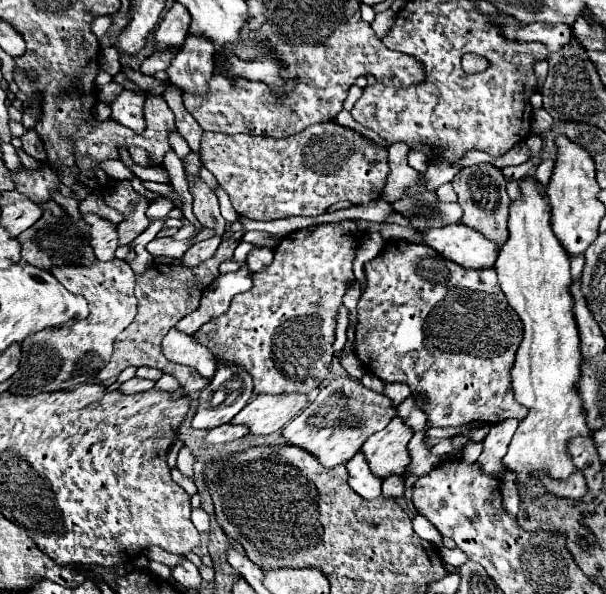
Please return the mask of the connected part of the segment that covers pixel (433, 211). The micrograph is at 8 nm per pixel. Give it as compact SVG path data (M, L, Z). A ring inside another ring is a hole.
M420 175L418 185L408 189L408 193L392 203L394 211L406 215L412 221L412 227L422 231L426 227L440 227L442 223L460 223L462 209L458 203L438 203L434 191L424 189L424 181Z

